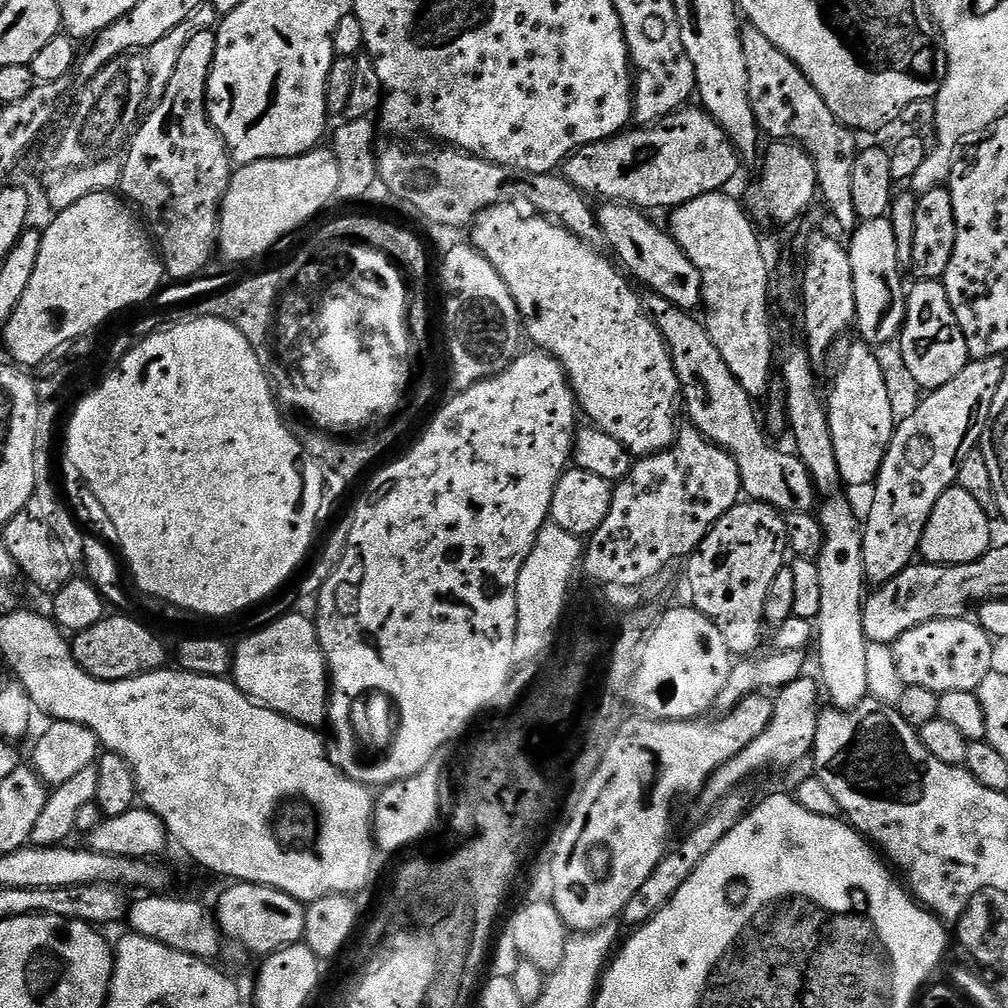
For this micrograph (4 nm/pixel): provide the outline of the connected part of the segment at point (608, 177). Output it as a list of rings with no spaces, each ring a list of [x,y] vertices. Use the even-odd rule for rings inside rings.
[[[685,106],[679,112],[670,112],[651,126],[636,126],[610,140],[582,146],[564,161],[562,165],[564,179],[589,197],[601,196],[599,198],[601,201],[630,204],[641,210],[649,210],[648,208],[671,210],[702,194],[727,189],[729,187],[727,184],[735,178],[736,171],[740,168],[741,157],[715,118],[708,115],[703,107],[692,107]]]

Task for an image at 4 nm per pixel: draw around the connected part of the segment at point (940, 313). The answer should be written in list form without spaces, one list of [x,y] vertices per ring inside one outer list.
[[[916,280],[907,289],[906,314],[904,327],[900,329],[898,345],[900,356],[904,359],[904,368],[908,376],[923,390],[931,390],[946,386],[950,378],[962,374],[962,370],[970,362],[966,350],[966,338],[962,338],[962,330],[954,312],[950,310],[950,298],[946,298],[943,283],[938,280]]]

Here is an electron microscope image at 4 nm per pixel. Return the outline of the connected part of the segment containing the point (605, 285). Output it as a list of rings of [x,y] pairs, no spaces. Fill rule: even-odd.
[[[512,202],[483,208],[470,225],[470,243],[506,282],[520,311],[527,339],[529,336],[539,351],[548,352],[564,367],[579,411],[583,415],[585,412],[595,427],[610,434],[633,457],[666,450],[676,440],[676,404],[678,408],[682,393],[668,343],[648,315],[641,293],[636,293],[628,285],[629,277],[607,255],[599,256],[593,245],[567,232],[559,222],[531,215],[523,216]]]

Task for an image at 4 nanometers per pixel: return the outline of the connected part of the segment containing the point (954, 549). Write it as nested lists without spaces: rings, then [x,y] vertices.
[[[953,486],[938,498],[921,536],[919,555],[930,564],[965,564],[982,558],[992,540],[992,528],[988,525],[989,513],[978,506],[974,494],[966,494],[958,486]]]

